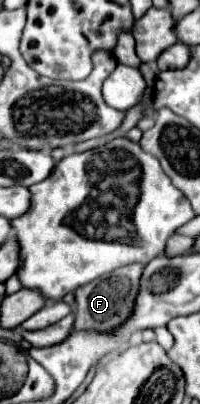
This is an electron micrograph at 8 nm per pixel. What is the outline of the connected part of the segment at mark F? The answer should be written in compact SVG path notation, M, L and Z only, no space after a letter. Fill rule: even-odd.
M129 264L129 266L117 268L115 272L111 272L101 280L95 280L77 288L75 290L75 300L77 300L75 330L97 330L97 332L117 330L133 314L143 268L145 268L143 264Z

